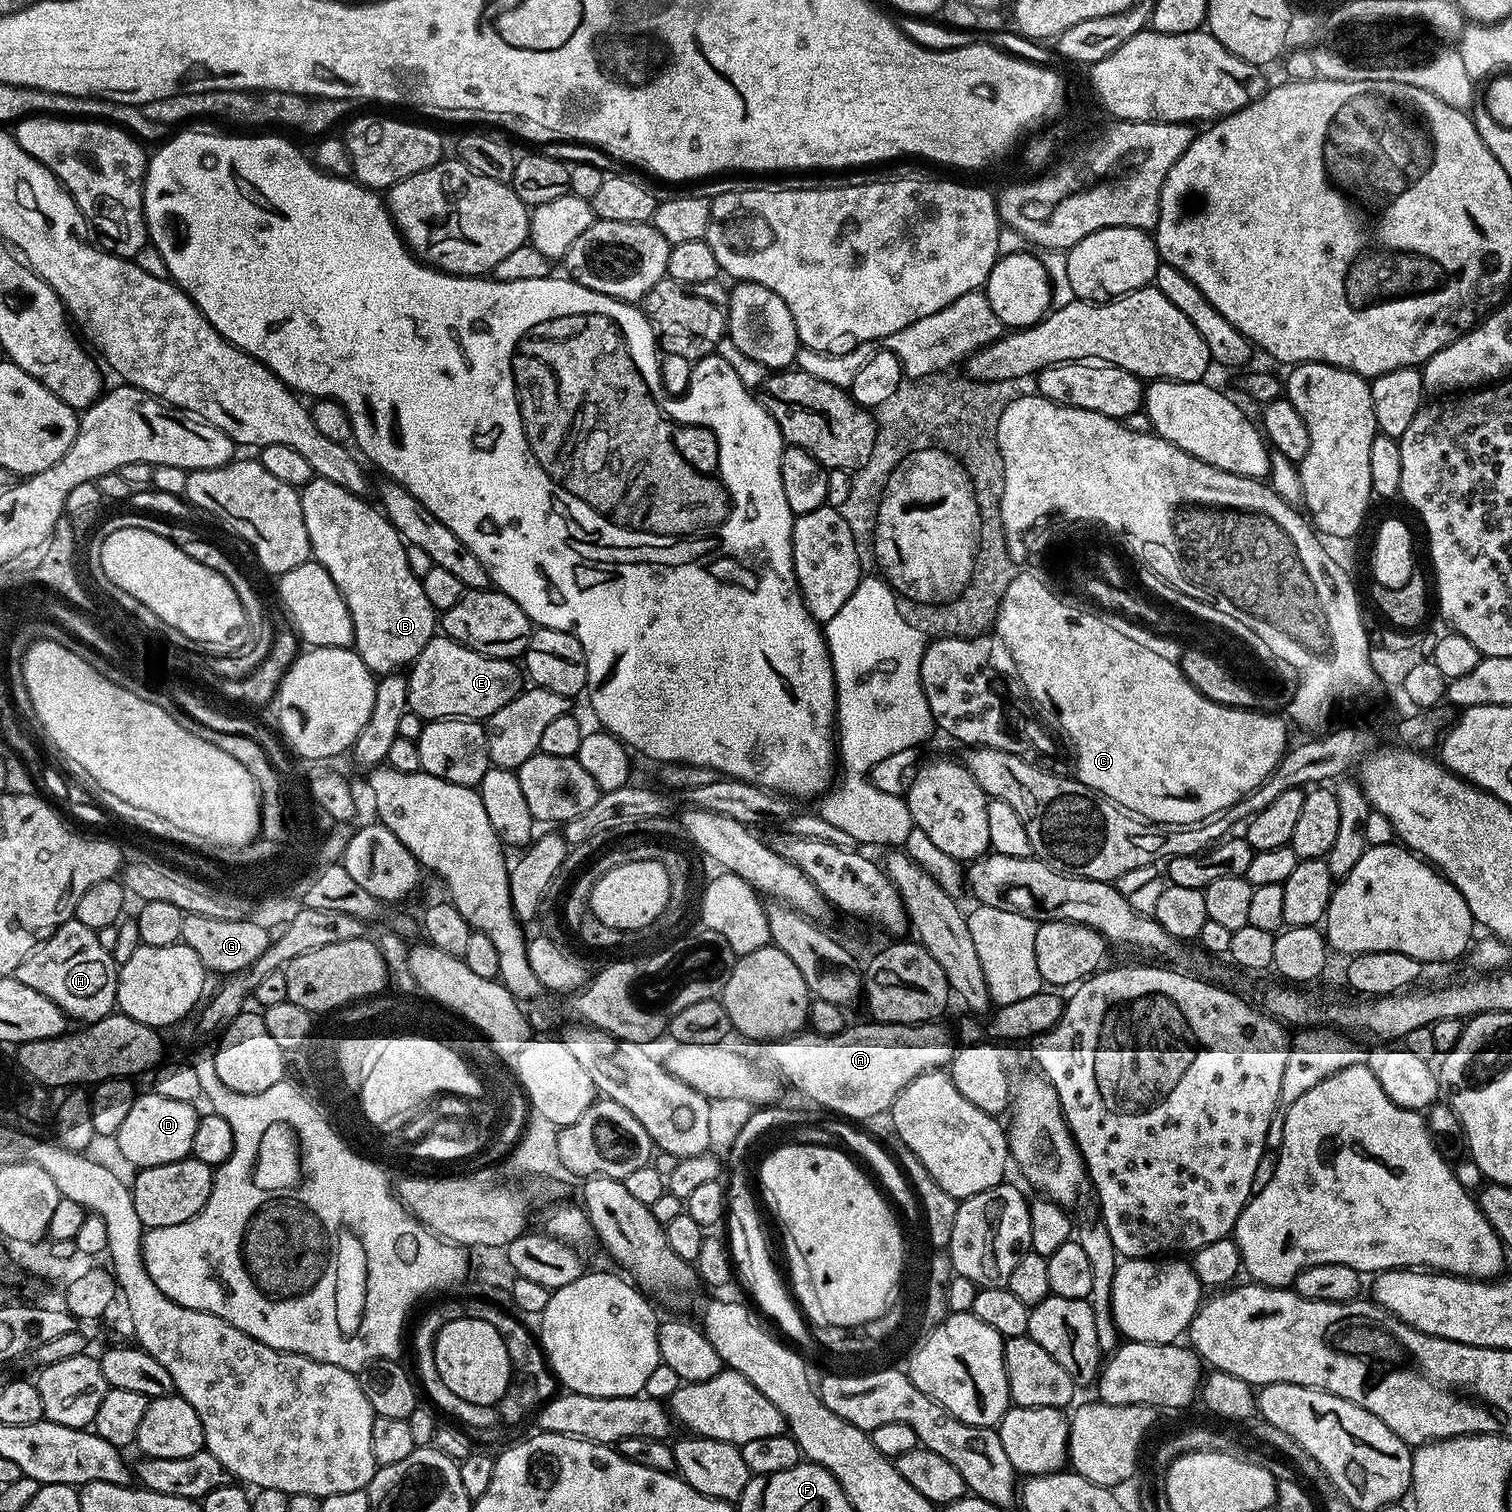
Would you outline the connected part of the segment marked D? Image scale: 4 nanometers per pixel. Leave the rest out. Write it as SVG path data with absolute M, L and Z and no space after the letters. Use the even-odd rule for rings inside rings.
M151 1090L145 1092L145 1096L144 1093L137 1095L122 1126L118 1126L116 1131L117 1144L123 1157L132 1162L137 1170L185 1160L192 1155L194 1130L198 1130L201 1118L201 1113L196 1112L197 1105L174 1102Z

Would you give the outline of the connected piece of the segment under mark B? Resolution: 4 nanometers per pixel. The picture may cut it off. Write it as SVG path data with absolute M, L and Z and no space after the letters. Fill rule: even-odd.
M313 478L305 488L299 489L299 494L302 502L302 518L306 518L306 534L310 534L311 559L315 560L317 564L321 564L326 570L326 574L330 574L330 578L334 578L334 586L338 586L346 606L350 610L350 618L354 626L354 650L362 658L364 665L374 674L396 674L407 669L412 661L418 658L418 654L426 646L426 642L430 642L432 637L437 635L438 613L426 599L426 594L420 585L421 577L416 576L414 570L410 570L410 562L406 562L406 545L396 532L396 527L388 521L387 516L375 503L367 504L367 499L350 494L346 490L342 490L342 486L334 486L334 482L329 480Z

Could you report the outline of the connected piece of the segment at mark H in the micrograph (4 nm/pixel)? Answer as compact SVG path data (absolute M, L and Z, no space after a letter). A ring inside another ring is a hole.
M73 918L61 924L59 928L49 931L33 948L32 953L16 967L14 975L18 982L30 986L30 990L38 990L38 994L50 998L50 1002L54 1002L54 1006L58 1006L65 1016L73 1021L91 1022L109 1015L116 1008L117 971L118 965L112 959L111 952L107 952L102 942L98 942L96 929L82 926L82 922Z

